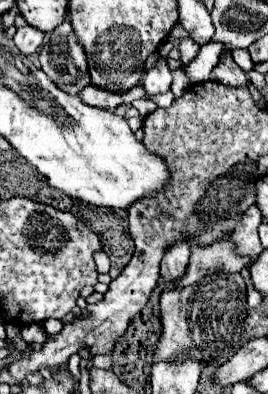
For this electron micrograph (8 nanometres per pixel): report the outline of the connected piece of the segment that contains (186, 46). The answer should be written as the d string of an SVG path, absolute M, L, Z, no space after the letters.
M185 36L185 38L179 38L179 40L175 40L175 48L179 48L179 52L181 52L181 70L185 70L185 66L197 56L197 52L199 52L199 44L195 44L193 40L189 40L189 36Z

